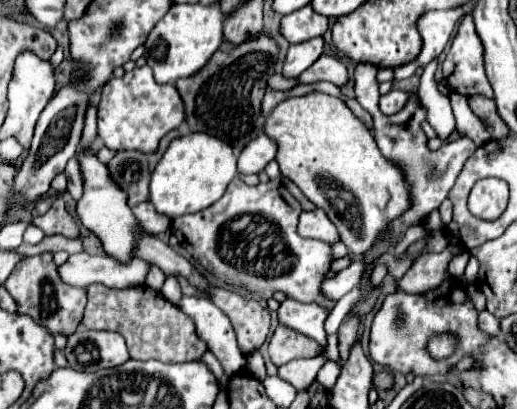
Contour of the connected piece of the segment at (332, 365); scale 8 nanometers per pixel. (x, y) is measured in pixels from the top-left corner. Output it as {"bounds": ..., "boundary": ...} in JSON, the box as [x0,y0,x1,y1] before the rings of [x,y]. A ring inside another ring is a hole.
{"bounds":[316,360,342,390],"boundary":[[[328,360],[328,362],[320,368],[316,380],[318,380],[326,390],[332,390],[334,384],[336,384],[336,378],[338,378],[338,374],[340,374],[340,368],[342,368],[342,366],[340,366],[336,360]]]}

